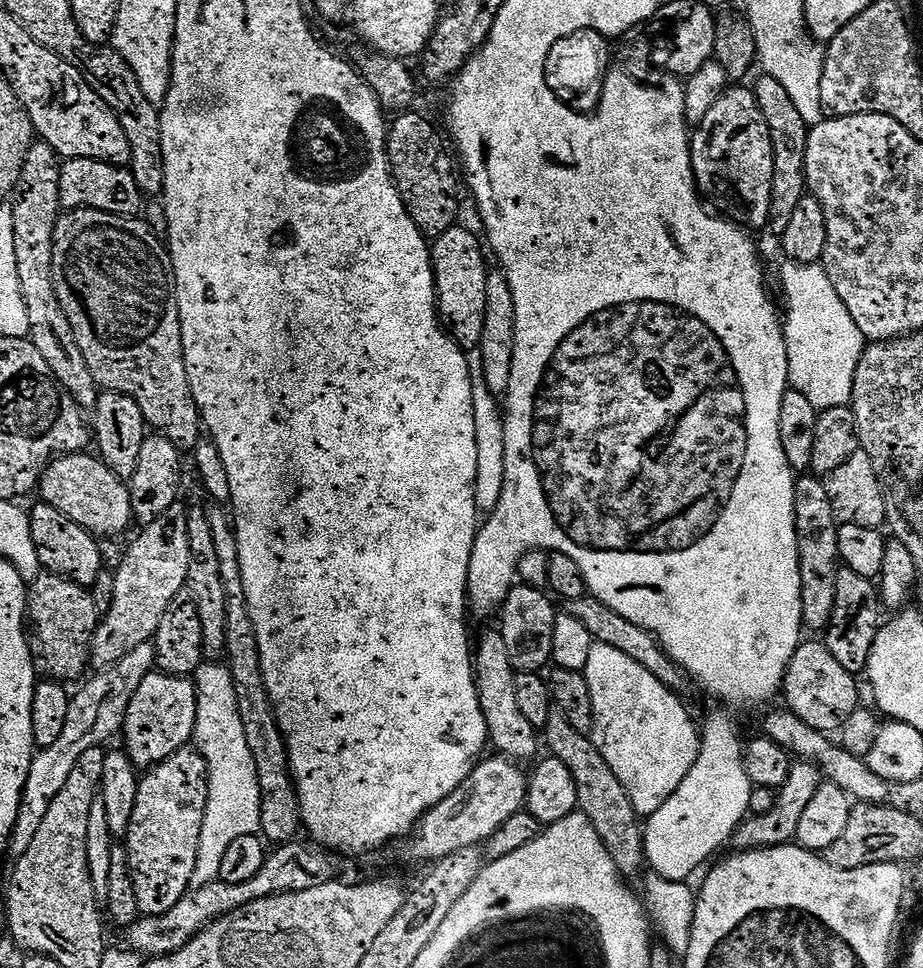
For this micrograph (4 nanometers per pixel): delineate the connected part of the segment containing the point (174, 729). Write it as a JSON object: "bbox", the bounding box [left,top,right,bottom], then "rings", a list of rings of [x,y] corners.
{"bbox":[122,670,196,770],"rings":[[[159,670],[142,678],[142,686],[134,690],[134,698],[130,698],[128,712],[124,715],[122,737],[127,759],[143,770],[151,770],[174,753],[187,749],[196,734],[195,699],[196,689],[191,679],[166,676]]]}

